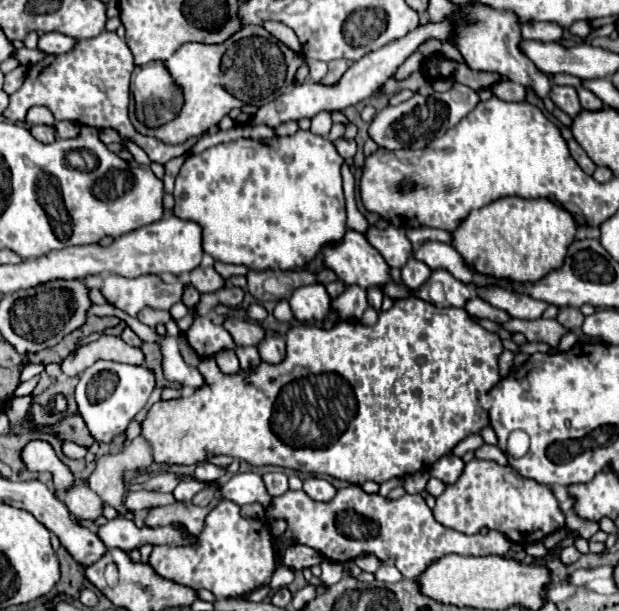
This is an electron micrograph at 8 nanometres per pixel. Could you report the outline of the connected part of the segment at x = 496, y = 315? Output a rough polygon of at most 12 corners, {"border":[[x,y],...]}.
{"border":[[482,297],[468,299],[464,309],[470,315],[506,323],[510,315]]}

